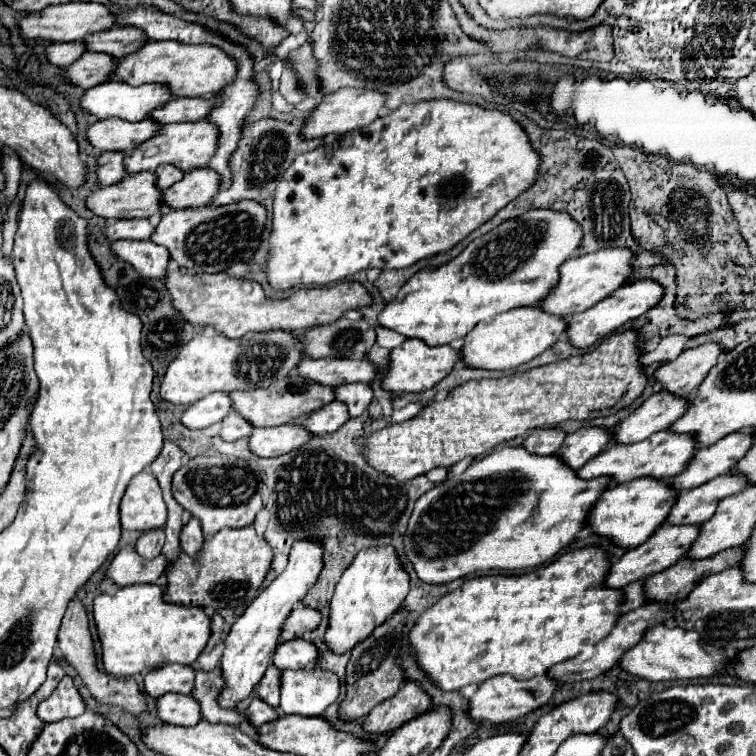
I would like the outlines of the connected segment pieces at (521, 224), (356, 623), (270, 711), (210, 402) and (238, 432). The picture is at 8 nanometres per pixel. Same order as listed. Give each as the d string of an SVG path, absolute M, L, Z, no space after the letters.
M530 209L516 219L506 219L486 235L474 239L464 251L438 267L426 267L418 271L398 291L396 301L388 303L378 315L378 323L406 337L424 339L428 345L446 345L462 339L476 327L476 323L490 319L498 313L510 311L512 307L530 307L544 301L544 297L558 285L560 265L572 259L582 245L584 231L580 223L566 211L554 209Z
M392 545L368 547L356 555L350 567L344 571L330 601L330 625L326 631L326 643L332 651L344 653L356 643L364 641L380 623L384 623L406 599L410 591L410 577L400 563L400 555Z
M254 697L254 699L252 699L250 707L246 709L246 715L248 715L248 721L250 721L254 727L260 727L260 725L270 723L270 721L274 721L276 717L280 717L278 711L276 711L272 705L268 705L266 701L262 701L260 697Z
M214 391L196 401L182 417L182 423L190 429L204 429L222 421L232 411L232 399L226 391Z
M232 411L224 421L222 421L222 431L220 437L226 441L236 441L242 437L248 437L252 433L252 425L244 421L242 415L236 415L236 411Z

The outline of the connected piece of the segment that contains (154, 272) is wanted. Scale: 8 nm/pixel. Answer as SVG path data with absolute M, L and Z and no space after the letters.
M114 241L110 243L114 255L130 263L142 277L164 281L170 253L154 241Z

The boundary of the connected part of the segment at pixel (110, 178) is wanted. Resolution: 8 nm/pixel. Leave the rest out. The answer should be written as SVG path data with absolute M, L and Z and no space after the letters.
M104 151L98 157L98 183L100 185L112 185L120 183L128 171L124 167L126 153L122 151Z

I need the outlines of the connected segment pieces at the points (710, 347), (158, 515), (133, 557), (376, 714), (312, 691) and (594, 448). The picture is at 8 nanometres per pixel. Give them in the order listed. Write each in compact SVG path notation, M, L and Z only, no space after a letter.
M704 343L682 351L678 359L664 363L654 375L666 391L688 397L700 387L708 371L716 365L720 353L724 353L724 349L718 343Z
M144 469L128 485L120 505L120 521L126 531L152 531L166 525L166 503L150 469Z
M132 545L120 549L116 557L112 559L110 567L106 569L106 577L114 579L118 587L124 585L136 585L136 583L156 583L156 579L166 573L168 569L168 559L164 555L158 555L156 559L148 561L142 559Z
M406 681L394 697L376 705L376 709L372 709L362 723L368 733L390 733L410 717L416 717L430 707L432 697L416 681Z
M320 667L282 671L282 711L286 715L322 715L340 697L336 673Z
M582 427L566 437L558 455L572 467L580 469L590 459L594 459L600 451L612 445L614 435L606 427Z

